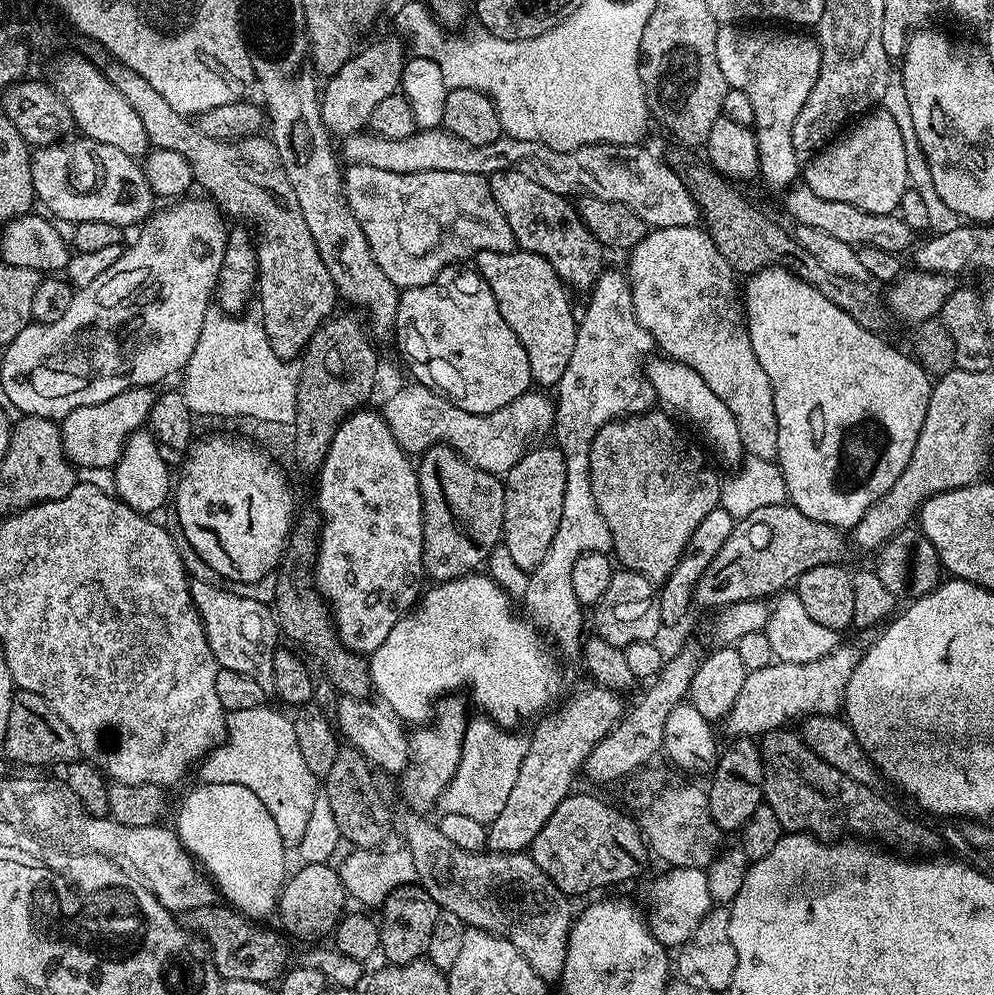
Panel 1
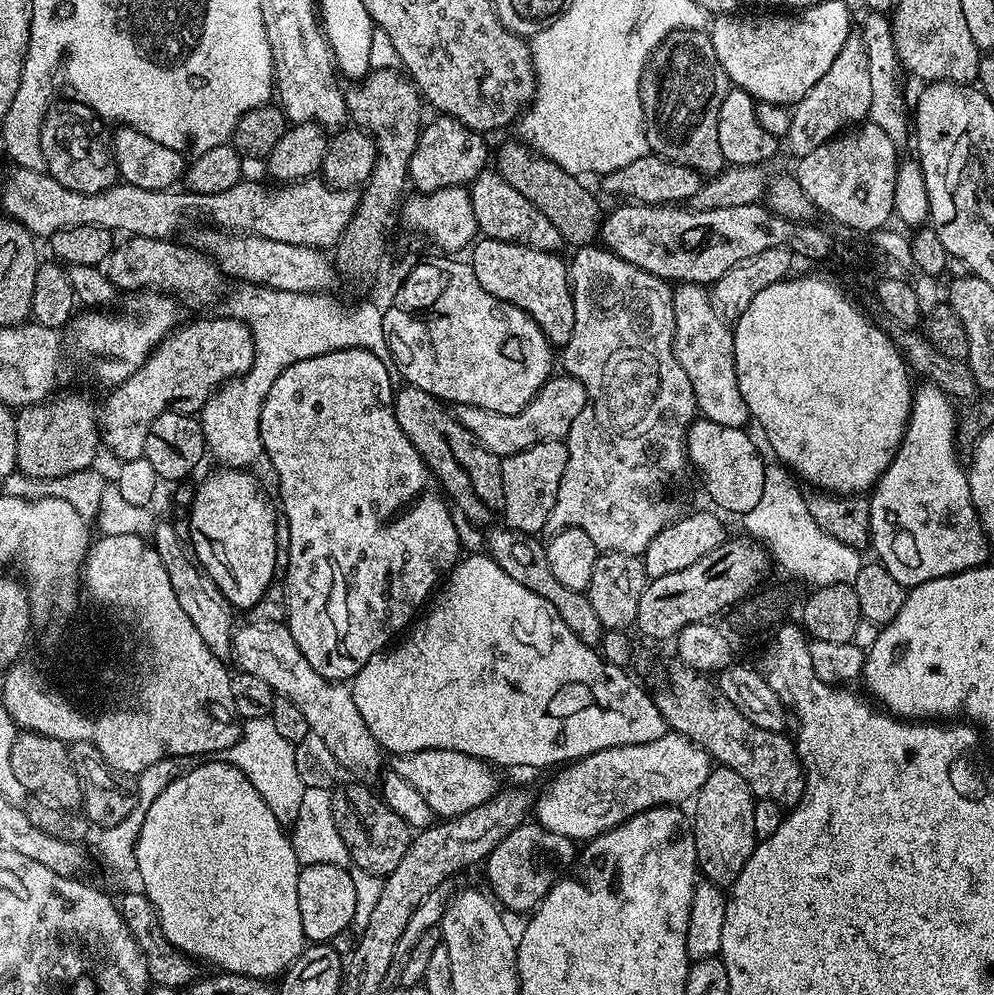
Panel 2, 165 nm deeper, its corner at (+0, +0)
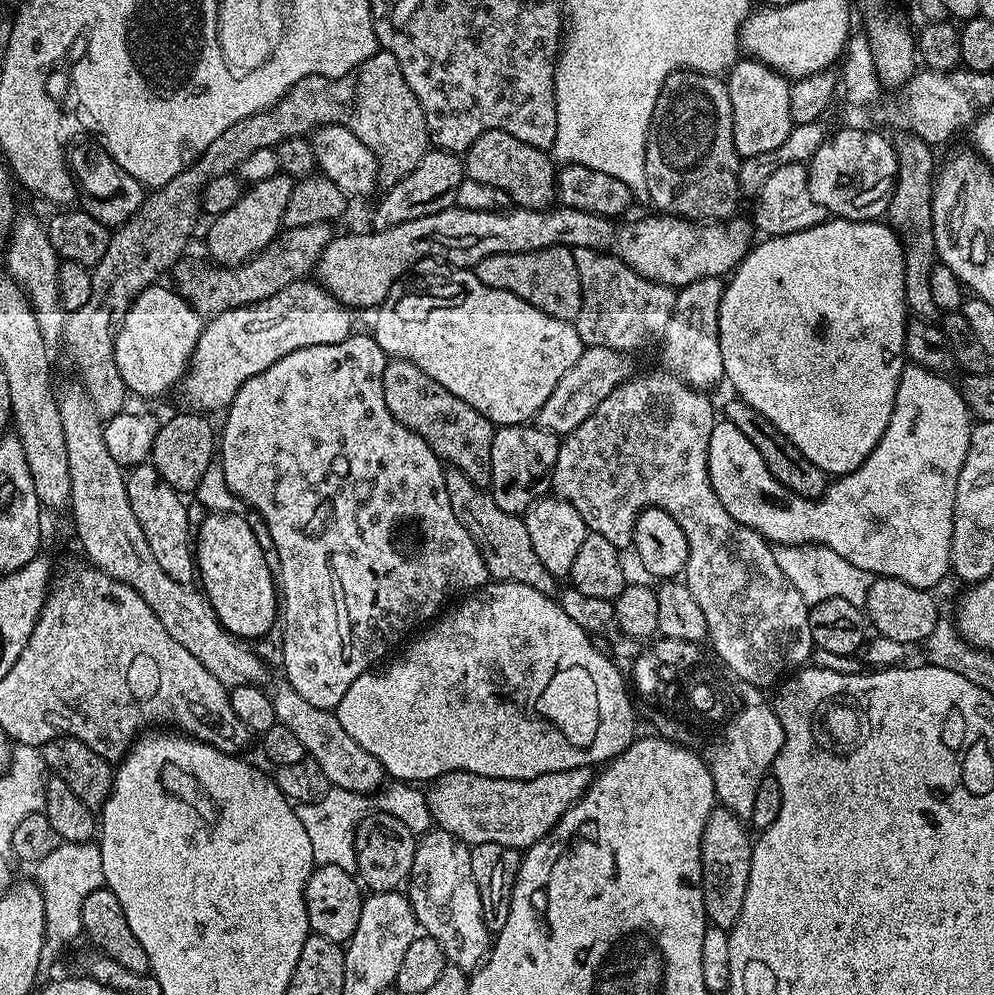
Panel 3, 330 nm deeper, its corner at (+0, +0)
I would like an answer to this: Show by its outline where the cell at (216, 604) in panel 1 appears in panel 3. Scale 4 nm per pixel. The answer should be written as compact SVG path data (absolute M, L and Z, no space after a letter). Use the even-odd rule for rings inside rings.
M151 462L127 469L126 494L130 498L134 518L138 518L138 526L142 526L142 534L146 534L146 542L158 566L162 566L162 570L166 570L166 574L174 578L174 582L192 584L197 575L194 559L194 524L188 521L185 497L172 488L170 482L162 478L162 474L158 474Z

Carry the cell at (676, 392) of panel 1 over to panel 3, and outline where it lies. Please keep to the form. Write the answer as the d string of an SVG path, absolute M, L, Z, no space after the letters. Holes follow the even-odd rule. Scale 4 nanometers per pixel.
M911 362L905 363L898 382L898 394L894 398L894 414L890 414L890 426L886 426L886 434L882 434L878 446L874 446L874 450L866 458L866 462L862 462L862 466L858 466L858 470L848 472L845 476L835 477L829 483L824 495L817 499L811 500L805 496L799 496L791 492L786 486L782 486L782 482L778 482L774 478L774 474L770 474L770 470L766 470L766 462L762 462L762 454L758 454L758 450L754 450L750 438L746 438L746 434L742 434L742 430L738 430L738 426L734 426L726 419L721 419L710 434L710 450L708 451L710 482L722 502L722 506L726 506L730 518L734 518L739 524L750 526L757 534L763 536L773 545L821 544L830 550L834 550L834 554L839 554L841 558L846 558L846 562L854 562L854 566L858 566L858 570L871 572L873 577L889 576L890 578L898 578L915 588L935 589L935 584L944 575L949 575L952 566L952 511L958 490L958 474L962 462L966 462L966 454L970 446L970 434L974 427L974 417L966 406L963 394L961 394L959 387L955 383L951 384L948 379L947 375L931 372Z

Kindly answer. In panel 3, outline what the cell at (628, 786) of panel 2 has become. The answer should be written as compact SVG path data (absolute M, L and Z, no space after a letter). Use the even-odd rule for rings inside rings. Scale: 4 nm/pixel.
M591 767L551 772L529 780L486 778L482 774L448 772L445 776L439 776L438 779L431 781L429 788L432 789L427 789L426 795L430 814L439 831L454 834L463 844L469 846L498 842L498 846L526 850L534 842L541 840L560 821L562 814L566 814L566 810L570 810L572 804L578 803L583 798L584 793L592 787L593 779L594 772Z

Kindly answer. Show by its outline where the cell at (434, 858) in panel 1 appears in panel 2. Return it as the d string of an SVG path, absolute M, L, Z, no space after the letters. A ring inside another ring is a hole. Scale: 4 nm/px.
M283 619L252 620L249 624L242 625L241 628L239 625L232 634L232 656L240 663L239 671L258 674L258 678L270 682L273 692L288 696L290 702L294 702L294 706L298 706L298 710L302 710L302 714L306 714L309 732L318 734L318 738L322 738L322 742L326 742L330 754L334 754L341 769L348 771L349 768L352 772L378 771L377 773L379 773L381 771L381 746L370 734L366 724L362 722L362 716L358 714L358 708L354 706L351 687L344 682L322 678L322 674L318 674L318 670L314 670L314 666L310 666L305 649L294 642L287 623Z

